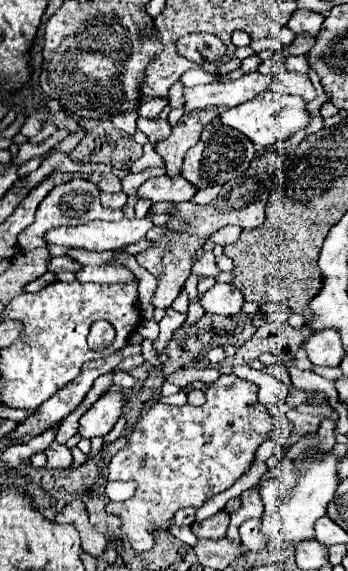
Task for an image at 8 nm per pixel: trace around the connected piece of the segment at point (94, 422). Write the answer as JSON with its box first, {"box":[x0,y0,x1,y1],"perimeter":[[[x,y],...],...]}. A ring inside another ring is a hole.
{"box":[78,392,124,438],"perimeter":[[[106,392],[82,418],[80,418],[80,430],[78,434],[82,438],[96,438],[96,436],[106,436],[116,420],[122,414],[124,406],[124,396],[116,392]]]}

